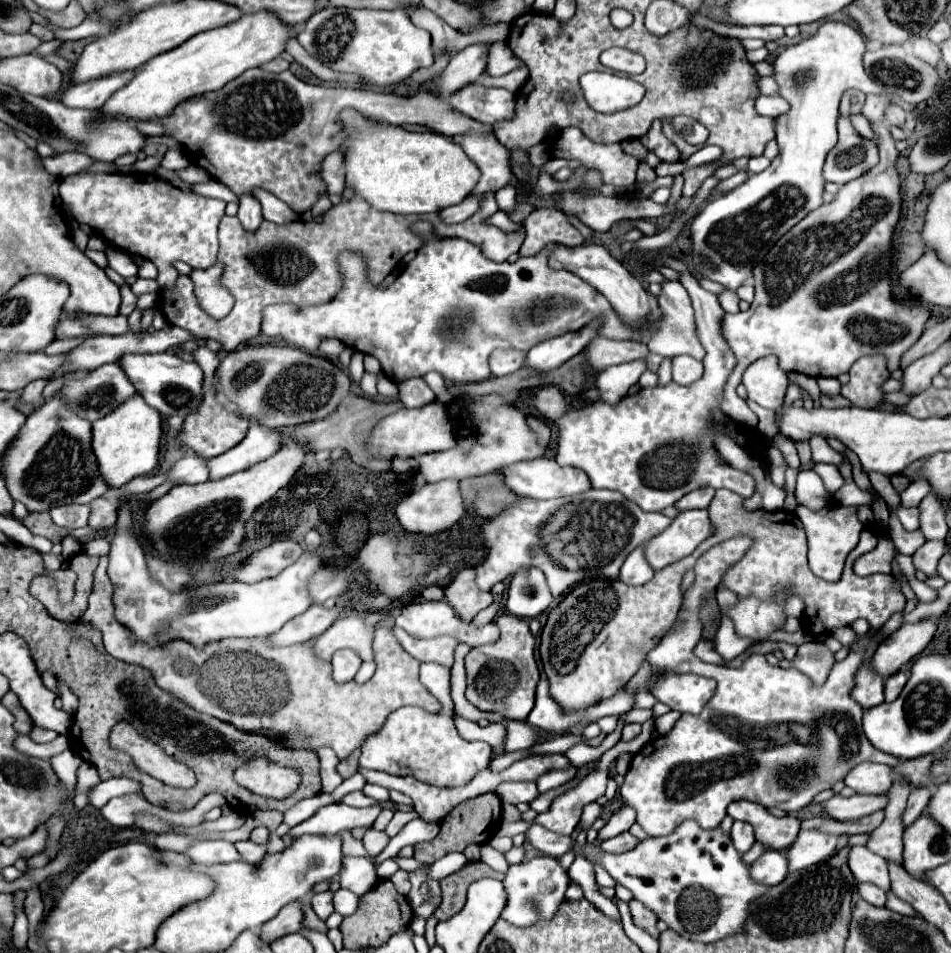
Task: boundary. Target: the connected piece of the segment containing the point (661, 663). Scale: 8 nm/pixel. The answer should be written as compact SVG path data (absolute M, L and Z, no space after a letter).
M735 537L715 545L697 561L695 583L685 591L679 625L647 655L652 673L637 689L623 685L613 697L599 701L597 705L565 713L549 694L549 683L539 653L540 641L536 641L534 655L540 680L534 708L526 721L553 735L563 735L579 723L593 723L601 717L629 711L631 705L635 705L636 693L649 691L649 685L660 671L695 673L717 681L717 691L701 715L682 714L669 735L650 740L633 756L619 793L627 805L635 807L637 823L649 837L669 835L685 819L695 819L703 829L715 829L721 825L727 805L739 799L795 813L807 807L819 791L831 789L833 783L845 779L849 769L863 761L885 763L889 767L899 765L897 757L875 749L867 741L861 727L863 707L849 695L855 685L855 673L863 661L863 647L859 643L851 649L847 659L833 665L827 681L819 687L793 667L781 669L769 665L765 655L751 655L739 669L709 665L693 655L695 645L701 641L703 625L699 611L705 595L719 585L729 565L739 561L749 547L749 537Z

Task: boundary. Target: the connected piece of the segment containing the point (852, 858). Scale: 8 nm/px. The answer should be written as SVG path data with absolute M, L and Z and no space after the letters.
M851 847L849 853L849 867L857 881L869 881L873 885L879 885L879 889L889 891L889 869L887 859L871 853L867 847Z

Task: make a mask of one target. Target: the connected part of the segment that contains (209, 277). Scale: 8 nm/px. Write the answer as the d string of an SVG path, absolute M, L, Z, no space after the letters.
M215 263L209 269L195 269L191 273L191 279L195 283L195 295L201 307L215 319L225 317L233 309L233 297L219 283L223 267L223 263Z

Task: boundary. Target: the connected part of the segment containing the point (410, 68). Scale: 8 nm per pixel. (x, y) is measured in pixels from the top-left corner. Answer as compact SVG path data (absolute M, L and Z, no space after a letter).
M323 9L305 23L297 41L309 55L327 67L343 73L357 73L365 77L369 85L379 87L407 81L413 71L433 63L431 35L425 29L415 27L405 9Z

